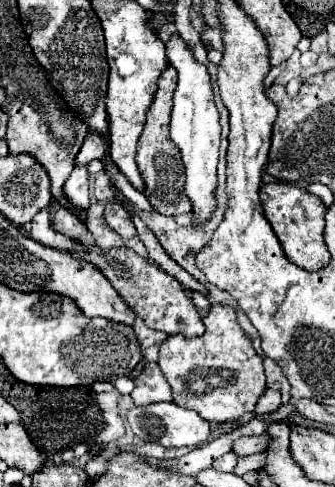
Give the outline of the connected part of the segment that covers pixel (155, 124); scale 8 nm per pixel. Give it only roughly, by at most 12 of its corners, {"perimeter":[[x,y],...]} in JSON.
{"perimeter":[[167,66],[147,112],[137,166],[153,210],[189,212],[169,138],[177,72]]}

